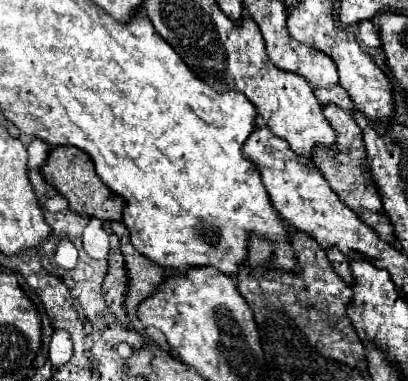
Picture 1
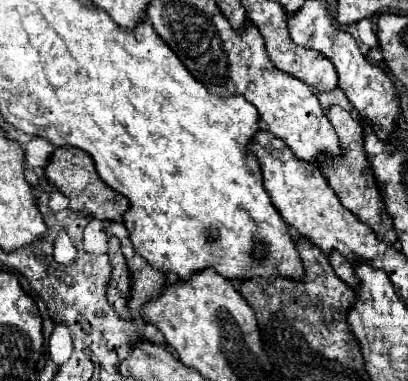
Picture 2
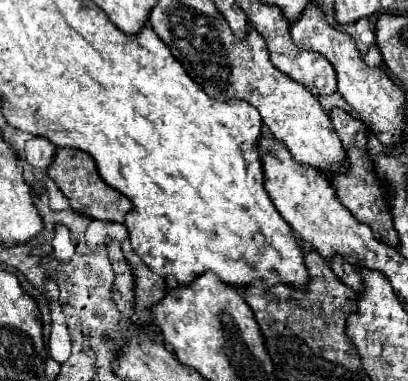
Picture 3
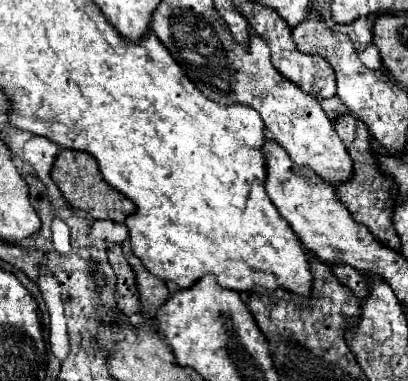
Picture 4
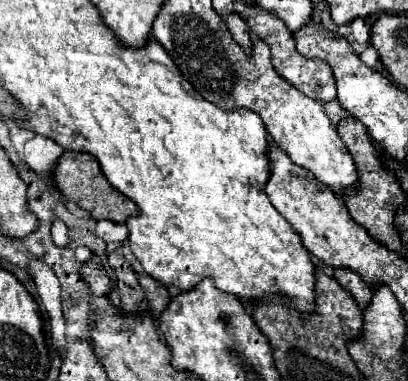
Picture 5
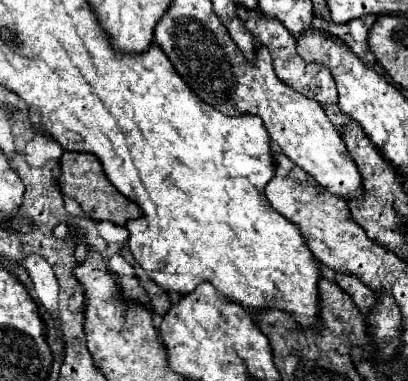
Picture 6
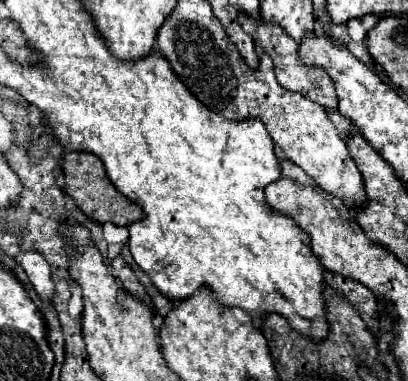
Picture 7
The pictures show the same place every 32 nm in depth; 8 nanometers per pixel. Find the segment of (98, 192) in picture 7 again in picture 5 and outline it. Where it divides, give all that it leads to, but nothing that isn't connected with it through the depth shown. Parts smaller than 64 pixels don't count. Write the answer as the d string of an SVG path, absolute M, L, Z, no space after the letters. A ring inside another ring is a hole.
M68 150L62 152L52 176L54 176L54 182L60 190L60 194L66 200L78 204L82 210L86 210L94 220L112 220L112 222L122 224L122 222L126 222L126 218L130 218L138 212L138 208L132 200L128 200L124 194L120 194L116 188L112 188L108 184L108 180L104 178L104 174L92 154L68 152Z

